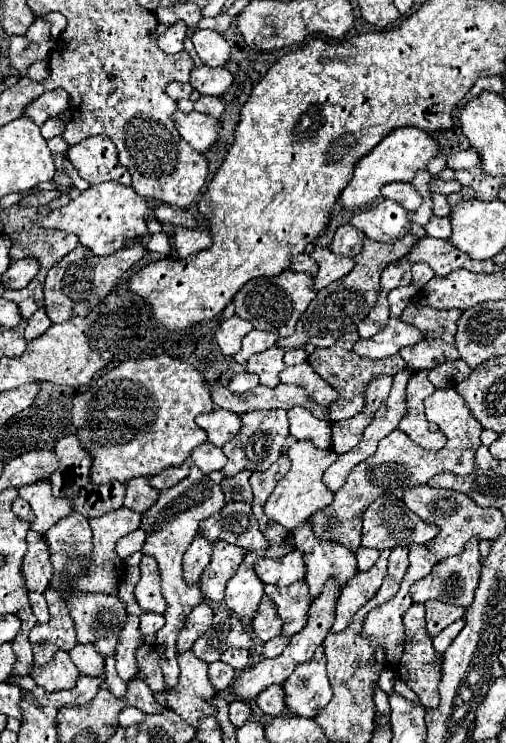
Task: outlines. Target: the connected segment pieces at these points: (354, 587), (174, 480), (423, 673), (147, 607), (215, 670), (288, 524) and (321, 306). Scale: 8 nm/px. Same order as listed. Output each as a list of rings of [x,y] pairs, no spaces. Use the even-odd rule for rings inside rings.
[[[384,550],[380,554],[378,562],[370,570],[358,572],[342,588],[340,600],[336,604],[336,622],[332,626],[332,632],[342,632],[344,628],[348,628],[348,624],[352,622],[352,616],[356,614],[356,610],[360,610],[366,604],[366,600],[370,600],[380,590],[382,580],[386,576],[388,554],[390,554],[390,550]]]
[[[186,460],[184,464],[180,466],[174,466],[174,468],[166,468],[160,476],[152,476],[150,478],[150,484],[158,490],[162,488],[172,488],[176,486],[180,480],[184,480],[188,476],[188,468],[190,468],[190,460]]]
[[[412,604],[406,614],[402,616],[404,626],[406,626],[406,636],[408,636],[408,646],[398,662],[398,674],[400,680],[416,692],[416,696],[420,698],[420,704],[424,708],[436,708],[440,696],[438,696],[438,684],[440,684],[440,676],[442,676],[442,664],[438,662],[438,652],[432,646],[432,638],[428,638],[428,630],[424,628],[424,604]]]
[[[144,556],[138,564],[140,568],[140,580],[136,584],[136,600],[144,612],[166,612],[166,600],[160,590],[160,572],[158,564],[152,556]]]
[[[212,662],[210,670],[208,670],[208,676],[210,676],[210,682],[216,686],[216,690],[222,692],[226,688],[232,688],[236,670],[232,666],[224,664],[224,662]]]
[[[304,440],[304,442],[294,442],[288,448],[288,458],[292,460],[292,468],[290,472],[276,484],[274,492],[270,494],[264,512],[270,520],[274,520],[276,524],[284,526],[286,530],[296,530],[302,522],[306,522],[310,518],[310,514],[318,508],[324,508],[332,502],[332,492],[328,488],[324,488],[322,484],[322,472],[338,458],[338,454],[334,450],[318,450],[312,442]]]
[[[406,234],[400,240],[394,242],[372,242],[370,238],[364,238],[364,248],[358,256],[354,256],[354,270],[346,274],[344,278],[332,282],[330,286],[318,290],[316,298],[310,302],[308,310],[296,324],[296,332],[288,338],[280,338],[278,346],[290,350],[290,348],[302,348],[304,344],[314,344],[318,348],[332,346],[340,336],[356,332],[358,324],[368,316],[368,312],[376,306],[376,296],[380,292],[380,274],[388,262],[400,260],[408,256],[408,252],[414,246],[414,236]]]

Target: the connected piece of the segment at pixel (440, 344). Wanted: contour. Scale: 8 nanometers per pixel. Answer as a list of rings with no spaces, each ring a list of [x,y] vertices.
[[[410,302],[410,304],[404,308],[400,320],[404,320],[404,322],[416,326],[418,330],[422,330],[424,340],[418,342],[418,344],[414,344],[414,346],[402,348],[402,350],[398,352],[398,354],[404,358],[406,368],[412,370],[412,372],[424,370],[424,368],[430,370],[430,368],[434,368],[436,364],[442,364],[442,362],[448,362],[448,360],[458,360],[460,354],[458,354],[458,350],[456,350],[456,346],[454,346],[454,336],[456,336],[456,322],[458,322],[460,316],[462,316],[460,310],[448,310],[448,312],[446,312],[446,310],[432,310],[430,306],[420,306],[418,302]]]

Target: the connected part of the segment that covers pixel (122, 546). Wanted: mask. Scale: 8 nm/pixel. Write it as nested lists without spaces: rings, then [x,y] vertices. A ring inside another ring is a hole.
[[[134,530],[134,532],[130,532],[128,536],[124,536],[124,538],[116,544],[116,554],[118,554],[120,558],[128,558],[130,554],[134,554],[134,552],[138,552],[138,550],[142,548],[144,540],[146,540],[146,534],[140,532],[140,530]]]

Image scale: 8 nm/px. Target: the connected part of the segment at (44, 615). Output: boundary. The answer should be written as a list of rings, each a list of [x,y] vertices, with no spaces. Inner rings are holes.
[[[30,592],[30,604],[32,604],[32,612],[36,616],[36,620],[42,624],[42,622],[48,622],[50,620],[50,614],[48,614],[48,608],[46,608],[46,600],[42,594],[38,592]]]

